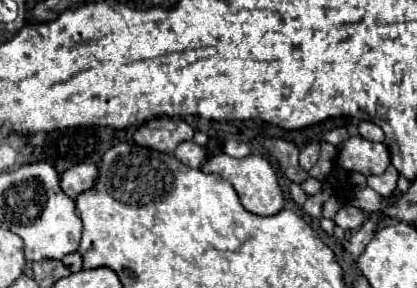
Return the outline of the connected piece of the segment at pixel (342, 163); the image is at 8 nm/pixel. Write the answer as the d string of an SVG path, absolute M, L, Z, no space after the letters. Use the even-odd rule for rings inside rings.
M350 137L344 141L336 163L342 171L362 173L362 175L380 175L390 163L390 151L384 143L372 143L362 137Z

